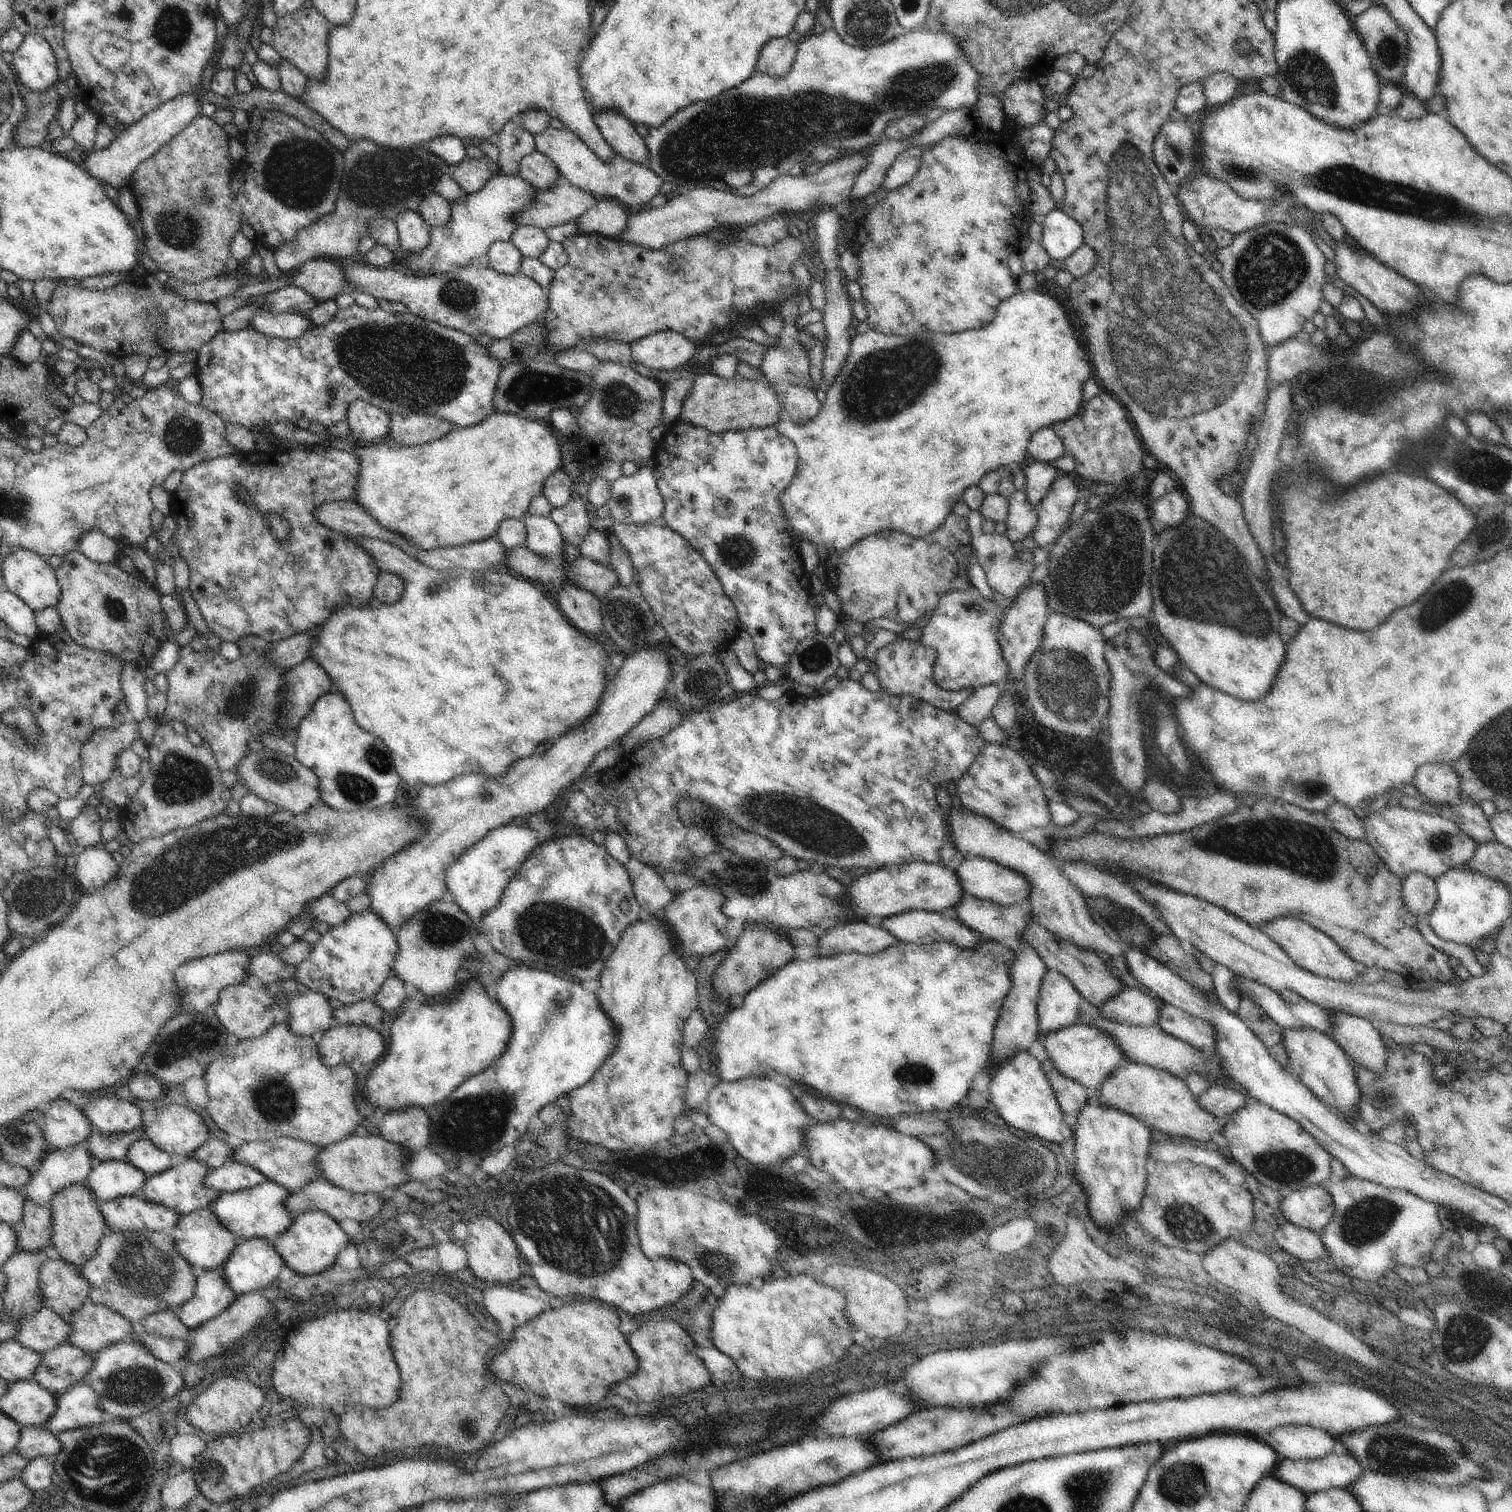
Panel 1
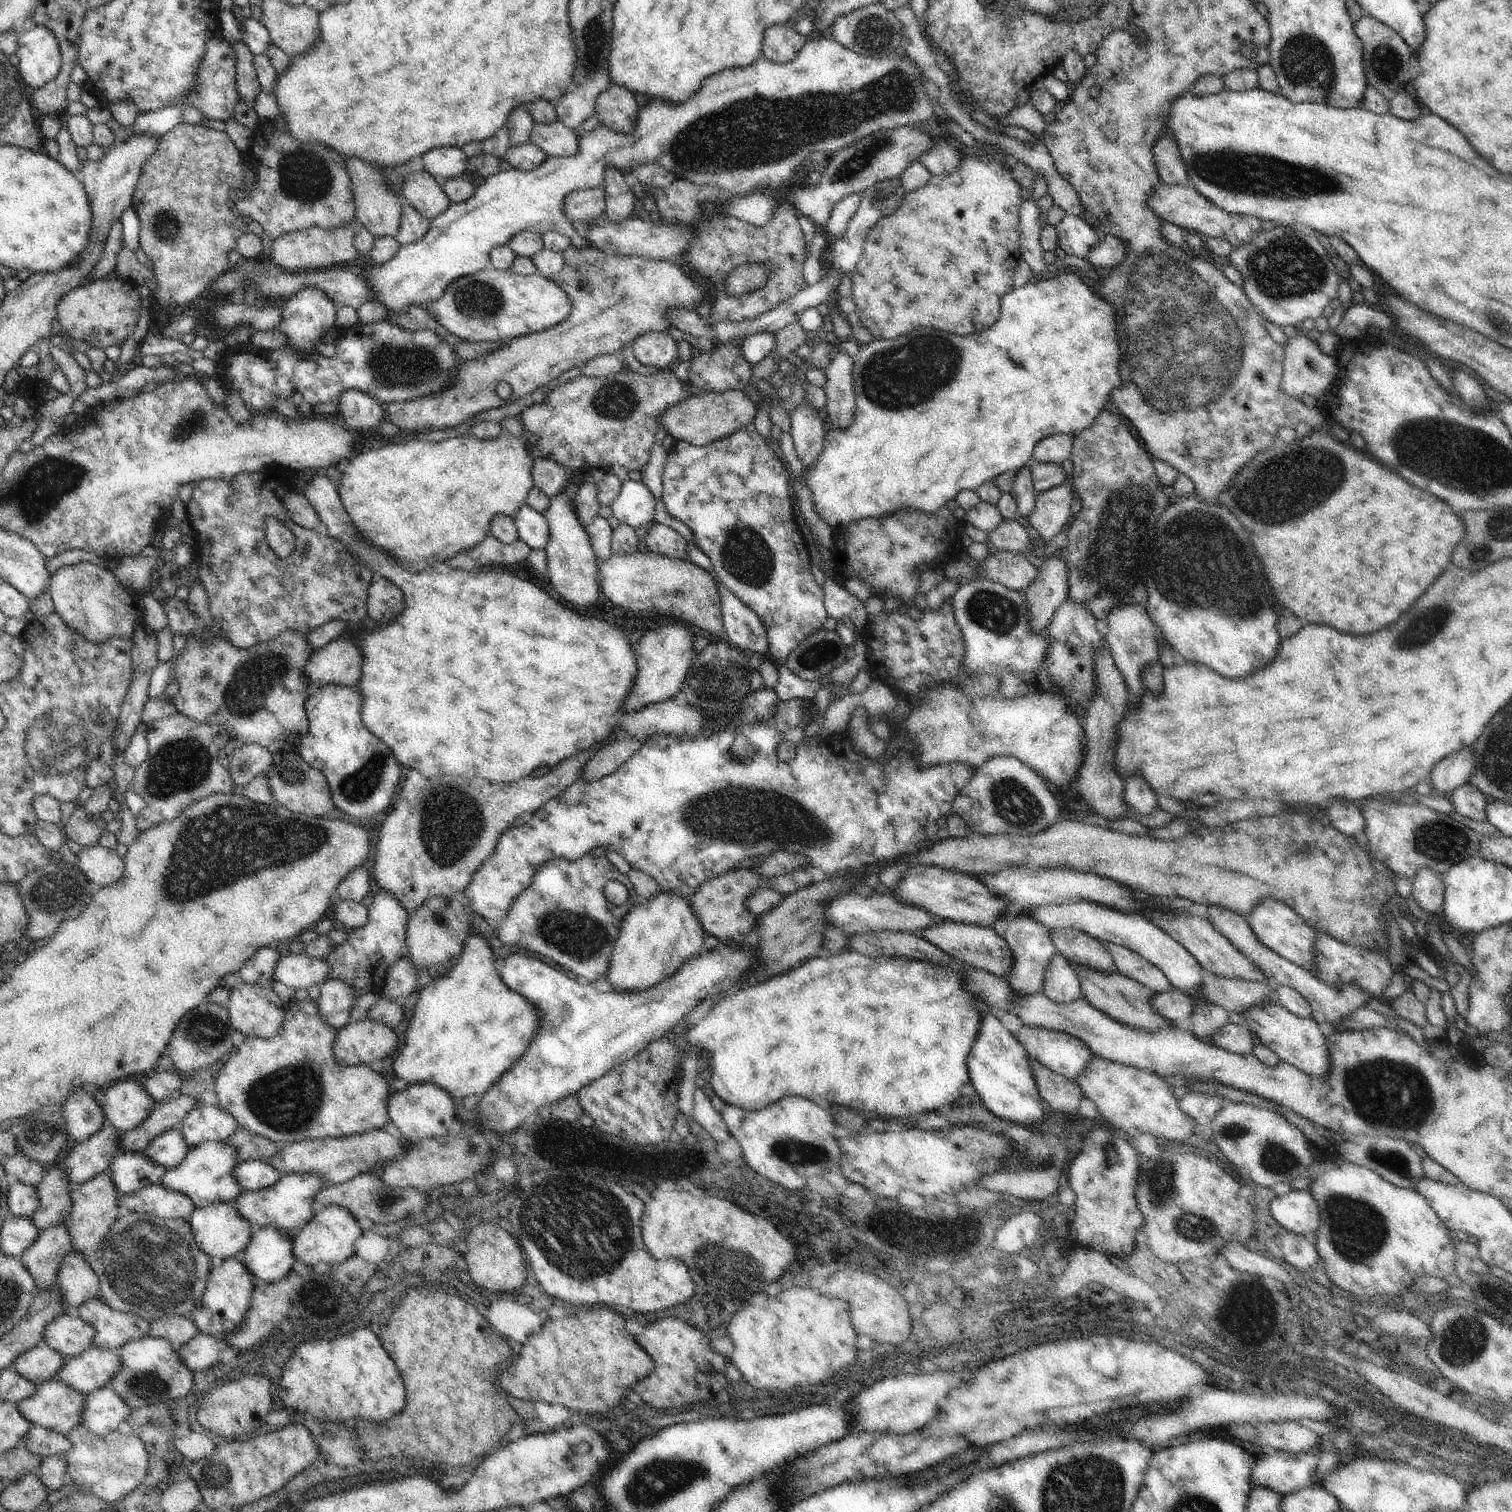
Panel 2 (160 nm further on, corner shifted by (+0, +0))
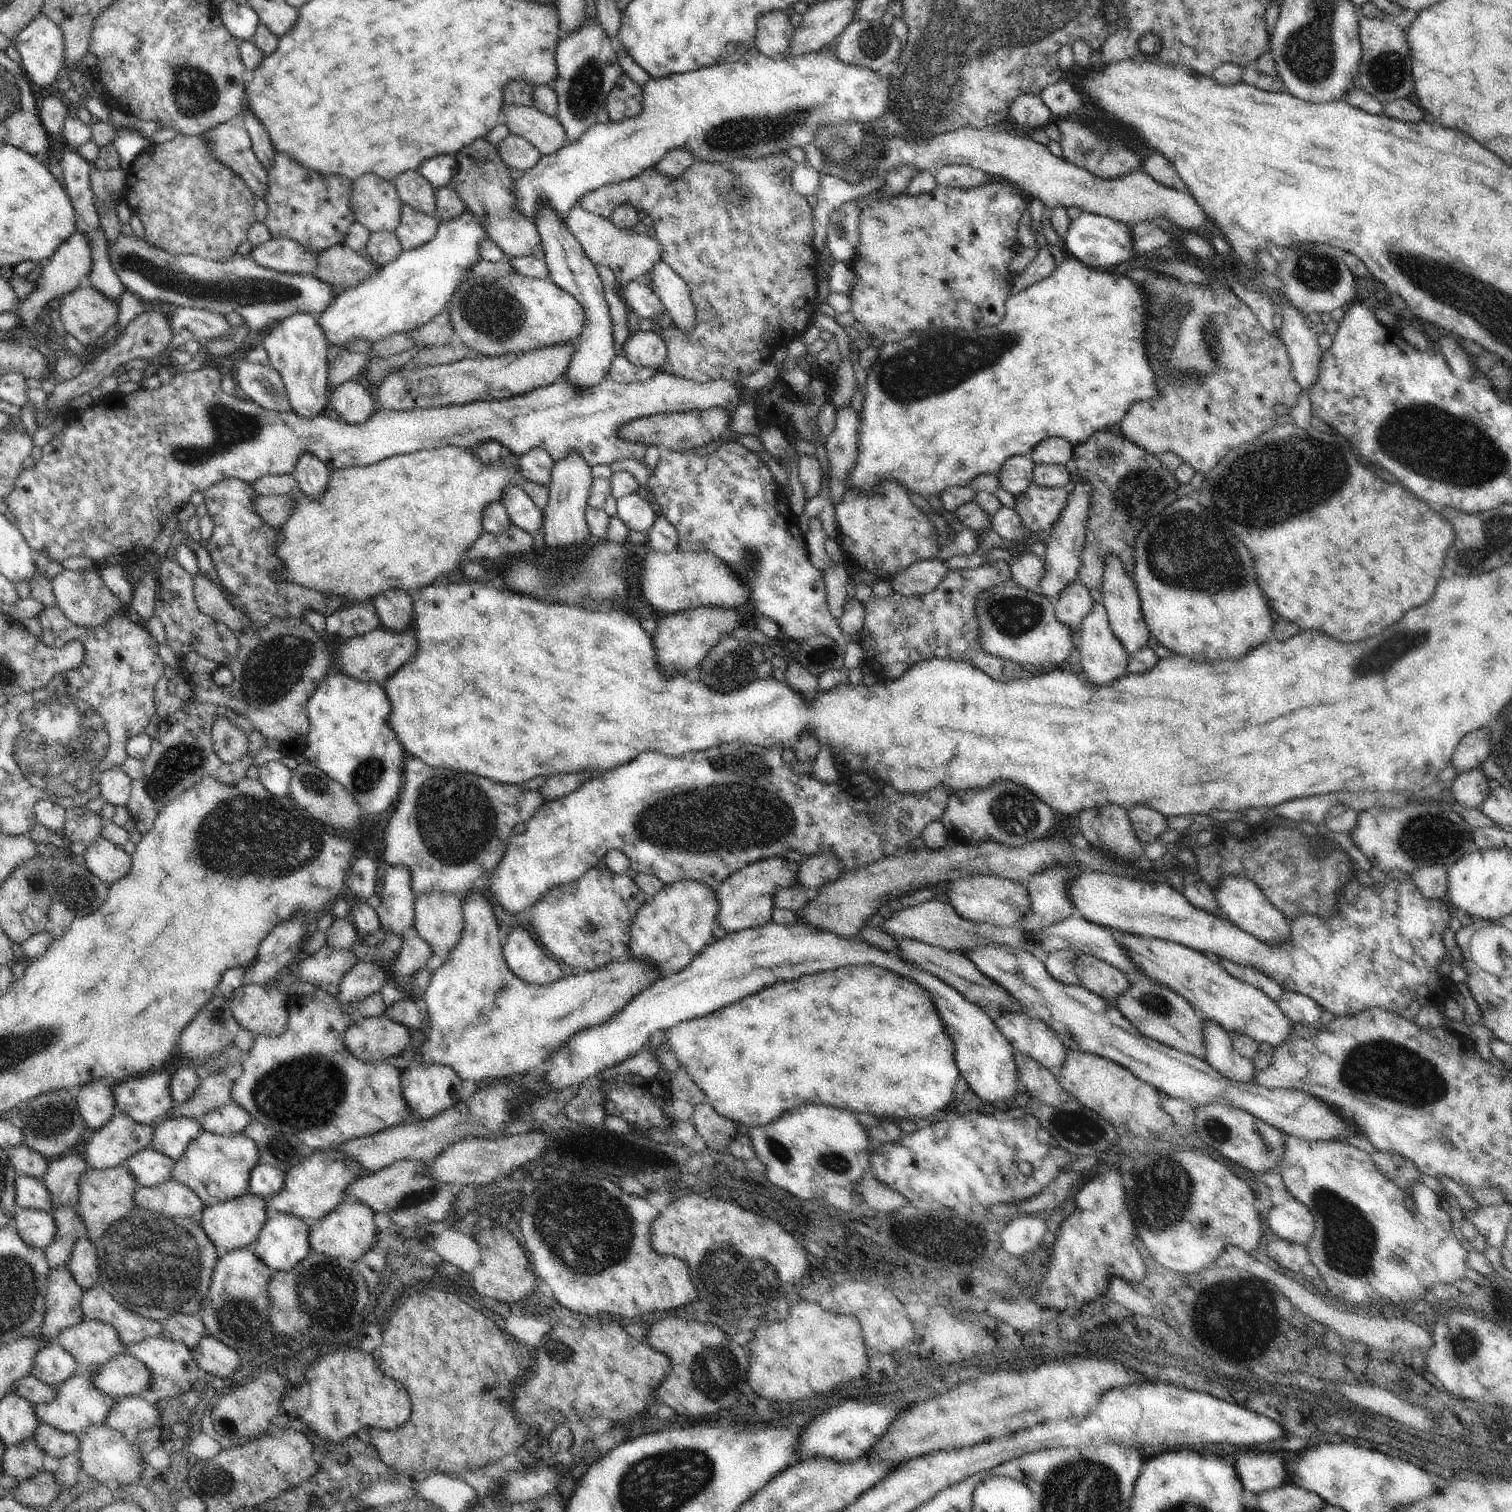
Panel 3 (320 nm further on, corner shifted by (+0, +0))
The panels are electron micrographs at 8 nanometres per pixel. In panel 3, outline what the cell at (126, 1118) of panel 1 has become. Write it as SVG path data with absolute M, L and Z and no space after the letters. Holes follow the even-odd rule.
M160 1069L112 1085L116 1108L138 1124L152 1127L163 1124L175 1106L170 1094L172 1076L170 1070Z

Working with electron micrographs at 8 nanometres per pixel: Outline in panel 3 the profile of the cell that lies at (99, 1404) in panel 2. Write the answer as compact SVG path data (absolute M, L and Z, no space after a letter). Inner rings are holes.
M122 1396L108 1412L105 1423L121 1433L128 1429L150 1430L160 1422L156 1403L144 1396Z

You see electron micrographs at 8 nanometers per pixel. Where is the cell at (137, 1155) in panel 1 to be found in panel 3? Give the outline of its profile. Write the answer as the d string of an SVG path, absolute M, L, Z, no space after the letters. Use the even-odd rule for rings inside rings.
M172 1118L155 1127L151 1149L175 1162L184 1155L188 1144L202 1132L200 1122L192 1118Z

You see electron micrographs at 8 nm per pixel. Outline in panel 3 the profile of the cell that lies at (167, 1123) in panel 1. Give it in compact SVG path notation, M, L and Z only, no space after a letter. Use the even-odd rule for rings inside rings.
M230 1101L206 1114L202 1118L200 1126L202 1126L201 1130L204 1132L230 1136L230 1134L244 1133L244 1130L252 1122L252 1116L244 1108L240 1108L238 1104Z

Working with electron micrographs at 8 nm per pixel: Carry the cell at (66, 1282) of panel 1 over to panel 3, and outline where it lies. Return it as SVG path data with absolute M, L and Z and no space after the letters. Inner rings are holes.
M86 1235L78 1238L67 1262L74 1282L82 1288L83 1293L99 1283L100 1274L95 1246Z

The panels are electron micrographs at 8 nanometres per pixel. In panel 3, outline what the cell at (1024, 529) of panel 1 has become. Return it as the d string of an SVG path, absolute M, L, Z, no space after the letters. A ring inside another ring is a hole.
M1012 456L1002 466L998 475L1002 487L1012 493L1014 497L1022 496L1033 484L1033 469L1036 464L1028 456Z

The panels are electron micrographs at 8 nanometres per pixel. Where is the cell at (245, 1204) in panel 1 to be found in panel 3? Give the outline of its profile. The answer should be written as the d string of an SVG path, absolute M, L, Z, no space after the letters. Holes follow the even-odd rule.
M335 1148L315 1151L286 1173L282 1190L265 1200L266 1210L271 1214L284 1212L298 1216L312 1227L343 1203L344 1190L364 1174L366 1173L362 1170L362 1166L344 1152L338 1152Z

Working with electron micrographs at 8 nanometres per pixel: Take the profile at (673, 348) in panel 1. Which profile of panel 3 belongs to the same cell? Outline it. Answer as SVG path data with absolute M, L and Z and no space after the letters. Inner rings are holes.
M644 330L630 335L618 354L626 356L633 366L658 371L666 362L667 352L664 340L658 334Z

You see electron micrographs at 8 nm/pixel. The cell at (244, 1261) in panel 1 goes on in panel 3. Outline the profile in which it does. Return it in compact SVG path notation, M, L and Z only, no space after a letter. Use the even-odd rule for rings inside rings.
M275 1212L260 1230L254 1252L272 1272L288 1272L309 1256L310 1228L298 1216Z

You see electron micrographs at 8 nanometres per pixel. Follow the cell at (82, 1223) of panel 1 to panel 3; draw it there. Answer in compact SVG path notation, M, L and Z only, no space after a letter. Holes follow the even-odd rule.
M126 1164L108 1170L87 1170L83 1174L79 1181L80 1199L77 1209L90 1242L96 1245L112 1224L128 1216L134 1208L132 1194L137 1189L136 1180L132 1178Z

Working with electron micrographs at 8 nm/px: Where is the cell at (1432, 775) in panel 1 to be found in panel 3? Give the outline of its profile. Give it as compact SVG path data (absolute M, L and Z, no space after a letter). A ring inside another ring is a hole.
M1490 728L1476 730L1466 734L1460 744L1456 746L1451 766L1459 775L1462 772L1470 772L1474 768L1483 768L1484 762L1490 755Z

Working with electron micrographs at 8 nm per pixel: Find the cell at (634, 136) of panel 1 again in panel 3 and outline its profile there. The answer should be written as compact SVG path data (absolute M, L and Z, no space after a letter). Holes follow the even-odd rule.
M623 72L610 94L606 96L604 109L606 108L611 122L623 122L642 112L642 100L643 87Z

